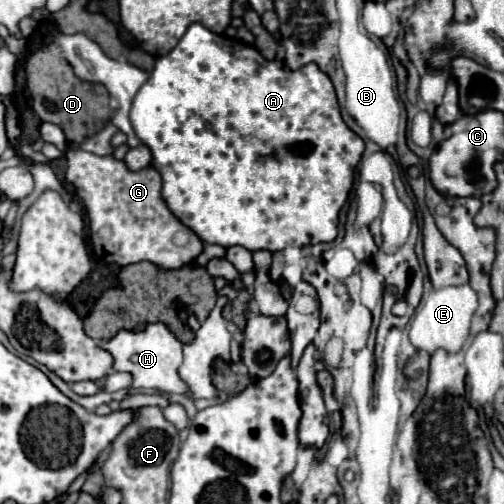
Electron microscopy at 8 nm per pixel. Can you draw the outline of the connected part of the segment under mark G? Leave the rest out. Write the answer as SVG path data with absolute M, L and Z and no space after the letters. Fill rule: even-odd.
M80 148L68 150L66 158L66 180L76 188L90 220L92 250L102 254L106 262L128 266L146 260L162 270L176 270L194 262L198 254L202 254L204 242L164 204L160 196L162 180L154 166L132 172L124 160L96 156Z

